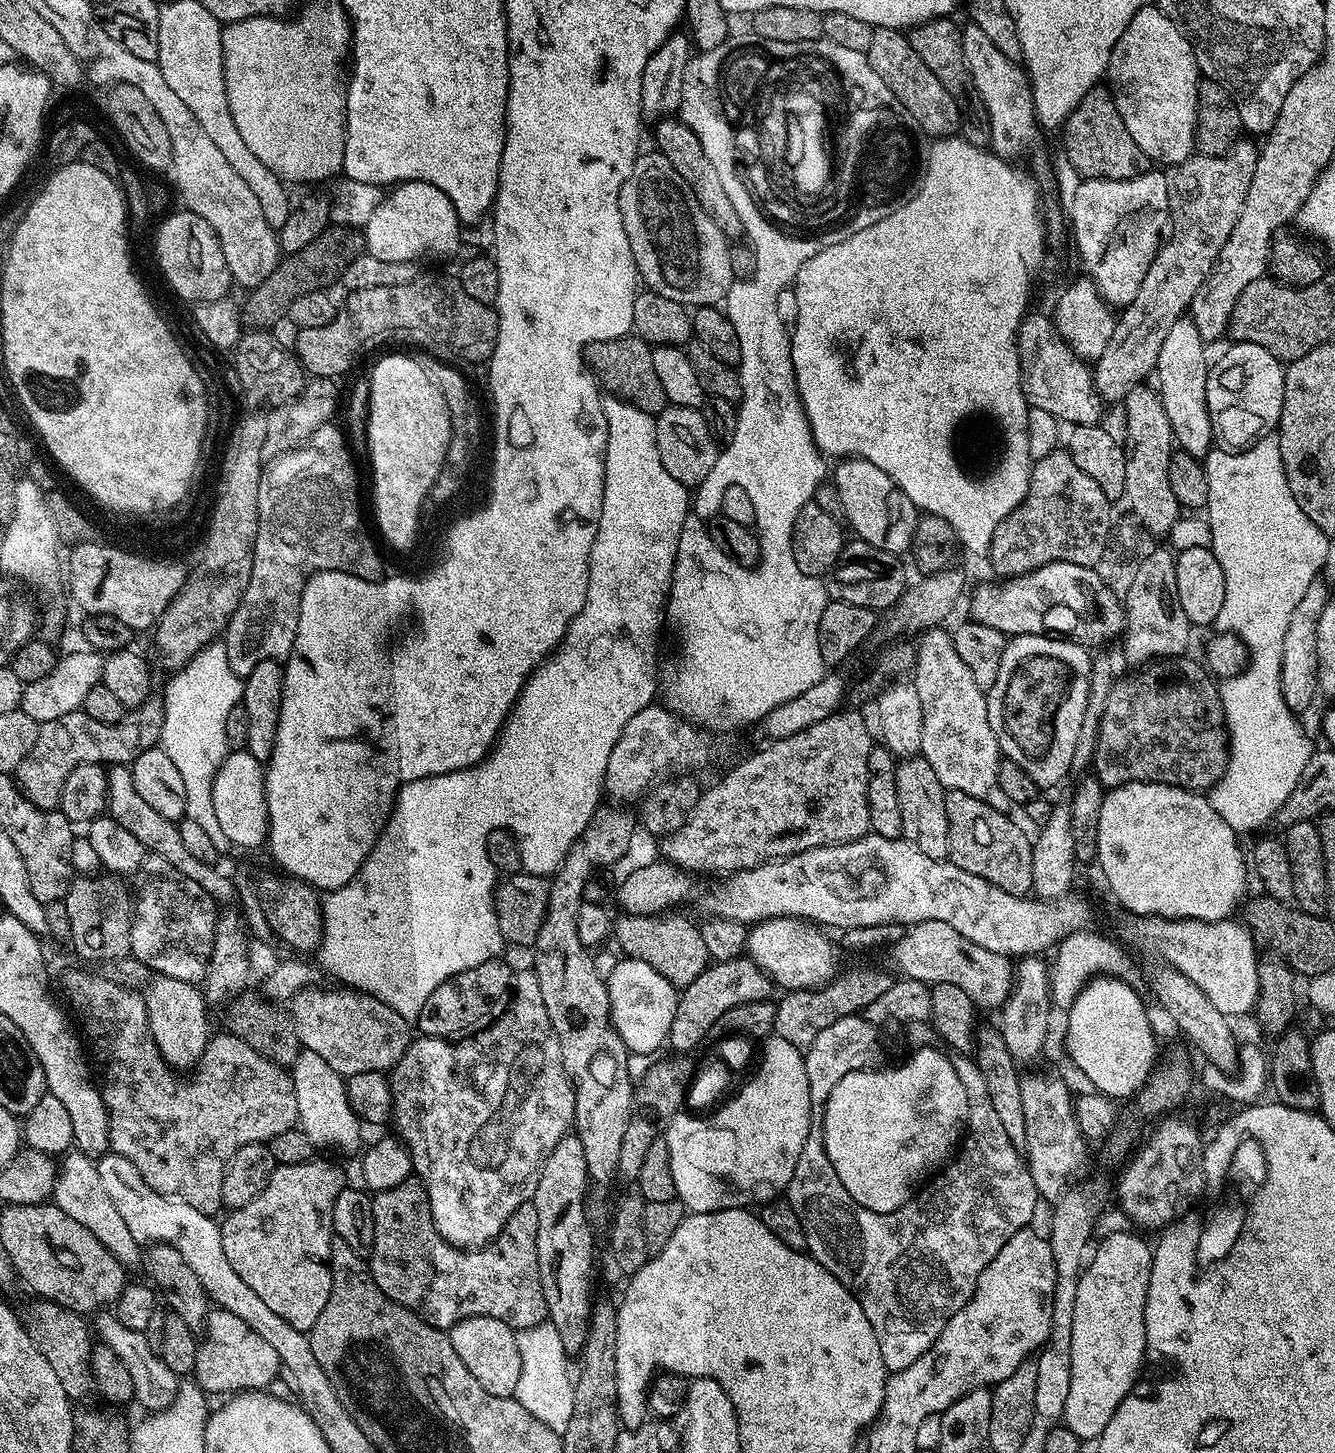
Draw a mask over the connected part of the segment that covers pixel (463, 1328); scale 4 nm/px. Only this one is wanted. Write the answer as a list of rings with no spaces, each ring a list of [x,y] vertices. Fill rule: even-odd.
[[[471,1316],[447,1329],[450,1342],[462,1358],[466,1370],[495,1396],[515,1396],[518,1374],[522,1374],[522,1354],[518,1354],[516,1332],[506,1322],[489,1316]]]

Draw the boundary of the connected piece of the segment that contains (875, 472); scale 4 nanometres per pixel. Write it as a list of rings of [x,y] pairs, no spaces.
[[[844,458],[837,464],[840,465],[836,468],[834,483],[838,495],[842,497],[847,527],[852,527],[856,531],[853,533],[870,546],[878,546],[882,550],[897,554],[907,553],[912,547],[918,519],[916,504],[904,500],[904,512],[896,512],[892,516],[892,504],[901,503],[902,496],[899,491],[894,490],[893,482],[886,474],[886,470],[878,470],[874,462],[859,458]]]

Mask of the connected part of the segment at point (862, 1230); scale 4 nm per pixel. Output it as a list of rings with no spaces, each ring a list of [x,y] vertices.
[[[968,1054],[953,1055],[951,1062],[958,1074],[958,1082],[962,1082],[962,1090],[966,1090],[966,1098],[968,1099],[968,1119],[966,1121],[966,1131],[962,1136],[962,1143],[951,1162],[943,1165],[931,1179],[921,1183],[916,1190],[907,1192],[902,1207],[891,1208],[886,1212],[875,1212],[869,1208],[858,1206],[858,1202],[854,1202],[854,1198],[850,1198],[846,1186],[842,1186],[842,1182],[826,1154],[824,1141],[820,1138],[808,1139],[802,1154],[798,1154],[798,1166],[794,1166],[794,1178],[790,1178],[786,1189],[786,1201],[801,1220],[802,1230],[805,1231],[805,1236],[808,1239],[807,1251],[822,1267],[830,1270],[830,1274],[834,1274],[834,1278],[838,1278],[838,1282],[842,1282],[842,1286],[846,1286],[851,1290],[854,1299],[860,1301],[862,1310],[878,1338],[878,1350],[882,1354],[885,1369],[889,1373],[906,1370],[906,1366],[910,1366],[912,1362],[918,1362],[918,1358],[922,1358],[922,1354],[926,1354],[926,1350],[930,1350],[930,1346],[936,1341],[938,1334],[942,1334],[948,1319],[958,1310],[962,1310],[962,1306],[966,1306],[966,1302],[976,1289],[976,1283],[982,1274],[982,1270],[995,1258],[998,1250],[1002,1250],[1002,1246],[1006,1246],[1006,1242],[1010,1242],[1010,1238],[1014,1233],[1022,1228],[1029,1227],[1033,1223],[1031,1221],[1032,1215],[1036,1212],[1038,1193],[1032,1181],[1032,1175],[1028,1172],[1028,1165],[1021,1149],[1013,1146],[1010,1138],[1006,1138],[1006,1130],[1002,1130],[1002,1121],[998,1119],[998,1114],[990,1102],[990,1094],[986,1094],[986,1078],[980,1080],[982,1070],[976,1072],[978,1069],[976,1061]]]

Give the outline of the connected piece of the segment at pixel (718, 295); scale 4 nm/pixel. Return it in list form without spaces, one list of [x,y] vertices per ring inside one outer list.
[[[655,150],[637,155],[634,170],[630,170],[630,178],[620,191],[620,213],[639,279],[643,283],[645,280],[651,291],[685,306],[716,306],[727,297],[734,279],[728,253],[730,241],[710,222],[706,210],[698,206],[698,198],[694,198],[686,178],[670,166],[670,158]]]

